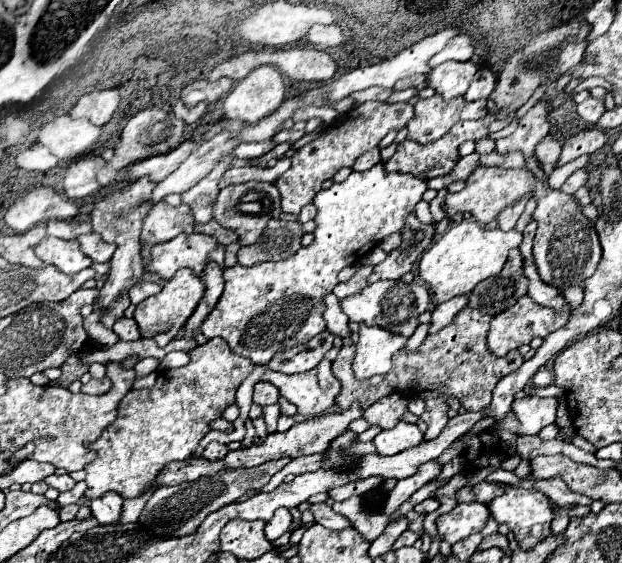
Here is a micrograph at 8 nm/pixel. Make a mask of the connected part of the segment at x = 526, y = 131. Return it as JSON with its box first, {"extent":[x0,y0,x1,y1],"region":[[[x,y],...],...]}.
{"extent":[495,100,551,181],"region":[[[539,100],[535,106],[529,108],[529,112],[523,118],[519,118],[517,130],[511,136],[495,140],[497,152],[501,152],[501,154],[521,150],[526,159],[525,168],[529,168],[542,181],[547,178],[543,170],[537,166],[534,151],[537,144],[549,133],[551,122],[549,122],[547,114],[549,114],[549,102]]]}

